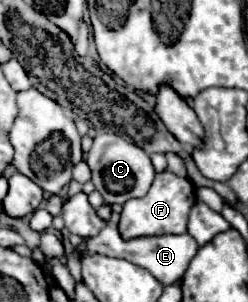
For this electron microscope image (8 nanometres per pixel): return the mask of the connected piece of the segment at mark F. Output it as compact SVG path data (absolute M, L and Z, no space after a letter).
M159 172L153 180L151 190L143 198L131 198L125 202L119 222L123 238L137 236L161 236L161 234L183 234L187 232L189 208L195 204L195 186L187 178L179 178L173 172Z

